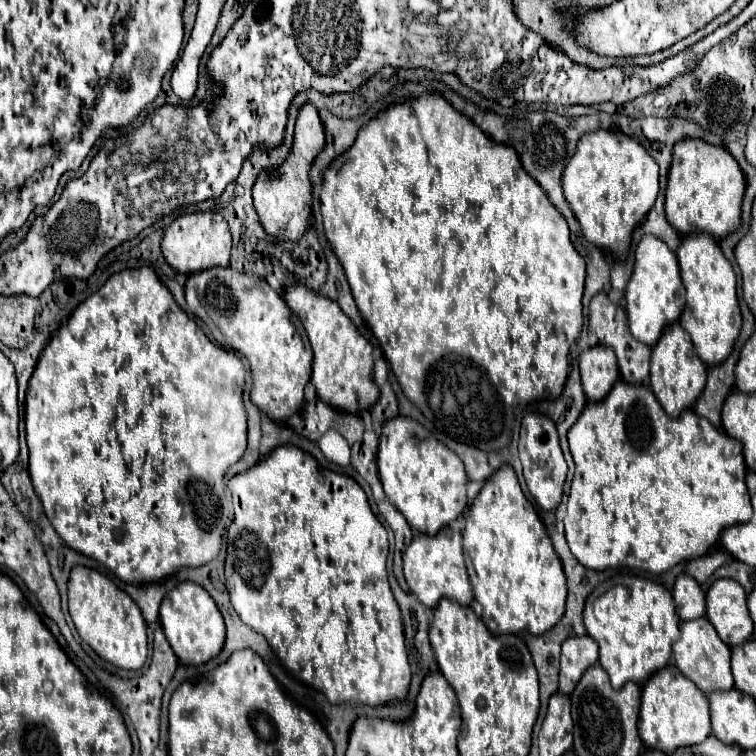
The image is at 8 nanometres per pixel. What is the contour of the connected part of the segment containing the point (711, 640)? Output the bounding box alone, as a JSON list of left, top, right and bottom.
[671,618,733,694]

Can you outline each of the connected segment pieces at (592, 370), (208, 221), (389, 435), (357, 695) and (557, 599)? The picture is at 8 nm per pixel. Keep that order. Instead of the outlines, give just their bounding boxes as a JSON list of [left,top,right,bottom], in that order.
[[579,344,619,400],[161,212,231,274],[377,416,467,536],[225,446,411,706],[463,466,567,634]]

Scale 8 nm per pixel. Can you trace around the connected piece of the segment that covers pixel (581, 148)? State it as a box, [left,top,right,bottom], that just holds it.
[561,128,659,258]

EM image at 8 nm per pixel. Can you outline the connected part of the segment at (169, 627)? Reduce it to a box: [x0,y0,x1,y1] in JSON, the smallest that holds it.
[159,582,225,666]

